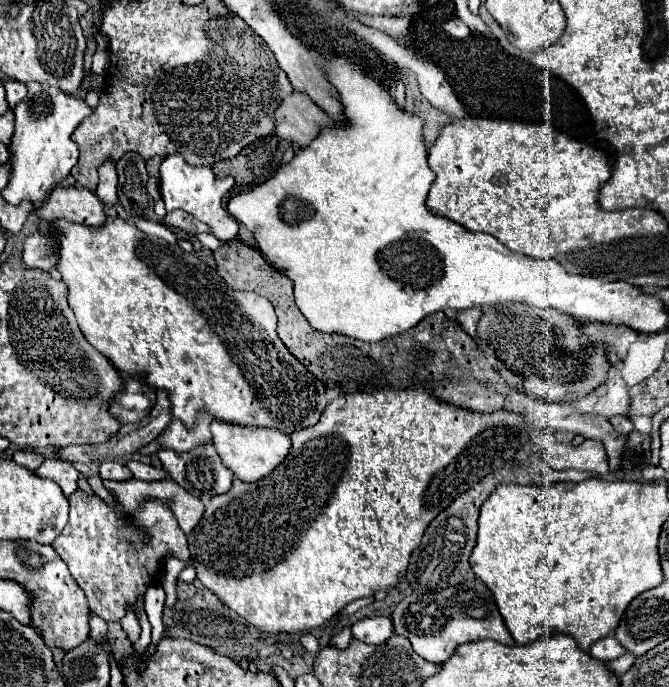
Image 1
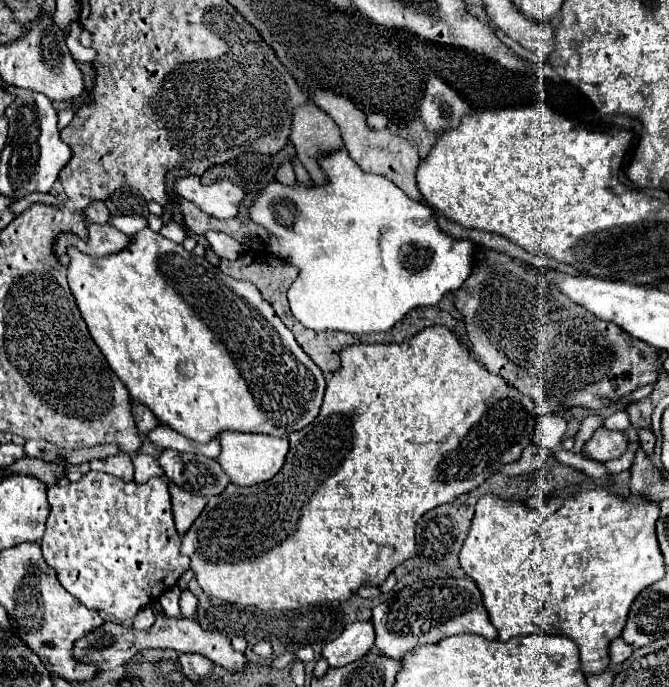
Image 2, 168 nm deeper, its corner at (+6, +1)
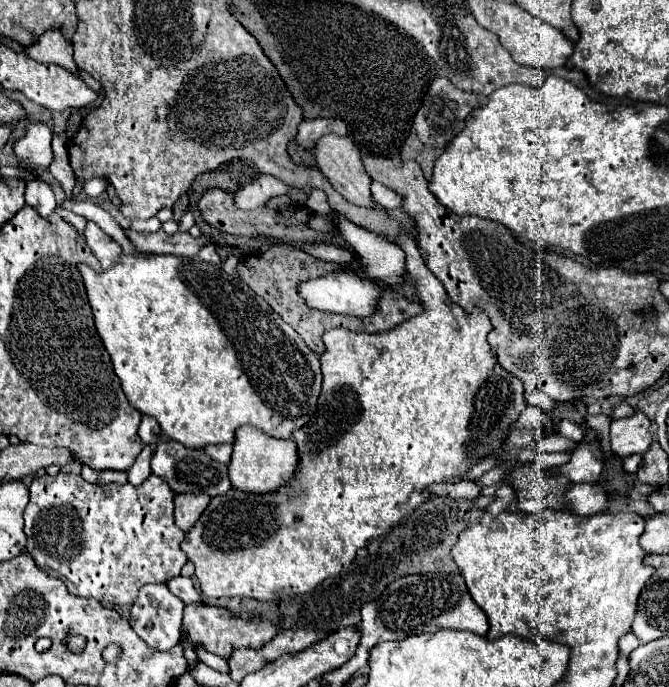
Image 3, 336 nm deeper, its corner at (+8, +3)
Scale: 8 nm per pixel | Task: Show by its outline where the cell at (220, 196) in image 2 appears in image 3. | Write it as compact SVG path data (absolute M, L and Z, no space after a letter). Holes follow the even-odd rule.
M261 175L253 183L243 187L241 191L233 193L233 201L241 209L257 209L257 207L263 207L271 197L287 195L289 189L291 187L285 185L283 181L279 181L271 175Z

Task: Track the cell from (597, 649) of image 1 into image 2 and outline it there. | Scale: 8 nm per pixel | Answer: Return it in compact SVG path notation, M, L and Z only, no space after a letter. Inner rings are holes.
M619 637L613 639L611 645L609 645L609 659L611 659L613 665L621 665L631 653L633 653L633 647L625 645L625 641L619 639Z

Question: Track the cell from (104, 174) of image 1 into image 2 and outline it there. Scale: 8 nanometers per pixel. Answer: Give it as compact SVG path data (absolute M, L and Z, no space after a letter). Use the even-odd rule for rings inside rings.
M91 201L83 213L87 217L87 223L105 223L111 217L105 201Z

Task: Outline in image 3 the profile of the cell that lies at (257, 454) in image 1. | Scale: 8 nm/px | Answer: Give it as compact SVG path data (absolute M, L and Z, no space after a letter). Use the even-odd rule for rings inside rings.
M241 429L237 433L235 445L233 445L233 457L229 463L229 477L235 489L247 491L247 493L277 493L285 485L289 487L295 479L295 473L299 469L299 453L295 441L283 441L267 437L265 433L259 433L259 429Z

